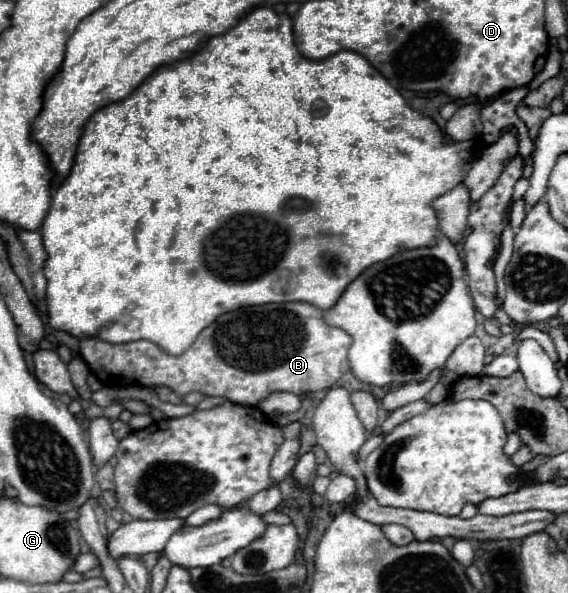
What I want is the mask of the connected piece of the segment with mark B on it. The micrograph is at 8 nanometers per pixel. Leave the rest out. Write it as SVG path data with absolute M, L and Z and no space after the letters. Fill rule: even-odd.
M308 302L246 306L216 318L216 322L204 328L198 334L196 342L178 356L166 354L160 346L156 346L150 340L110 344L96 336L80 338L80 356L86 360L90 370L98 376L98 380L106 386L130 386L130 384L146 386L146 388L168 386L178 396L184 396L188 392L200 392L204 396L222 396L242 406L256 406L262 398L266 398L274 390L284 390L292 394L328 390L348 370L346 356L352 340L344 330L328 326L322 314L324 314L322 310L318 310Z

